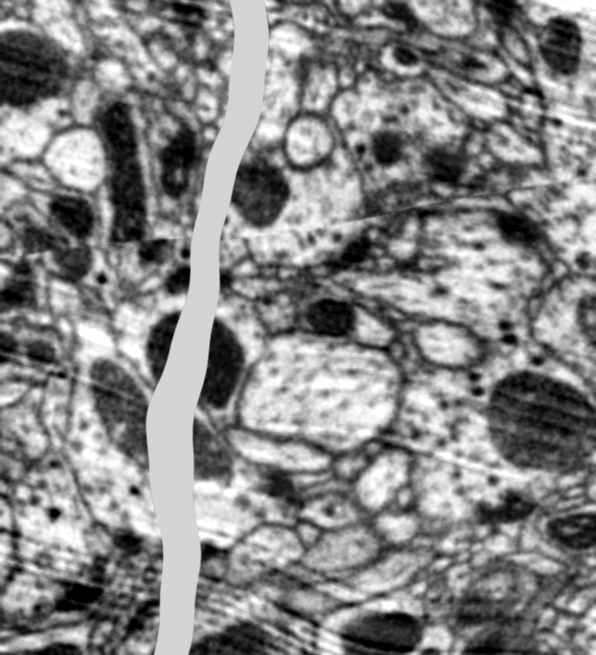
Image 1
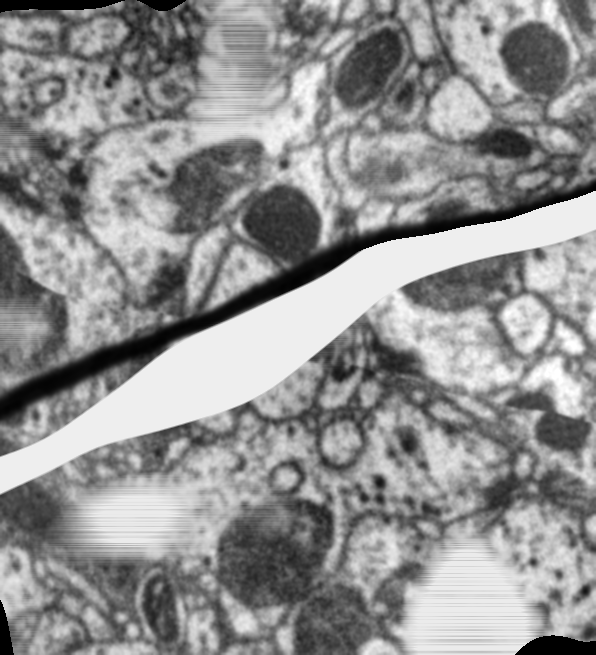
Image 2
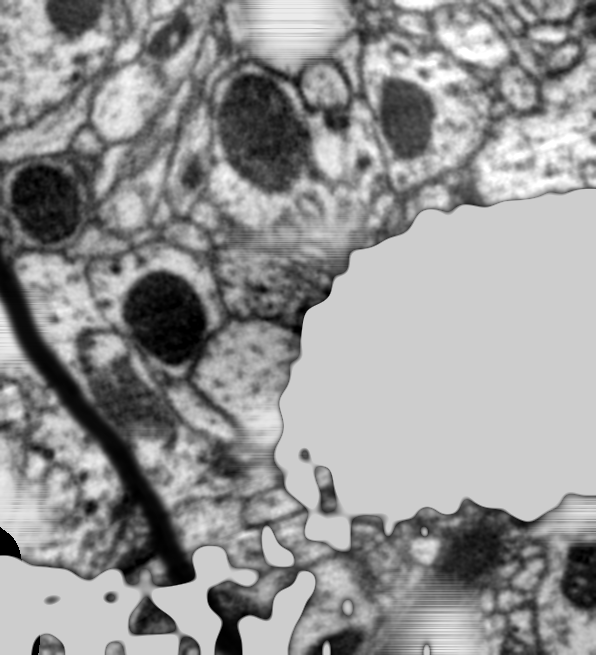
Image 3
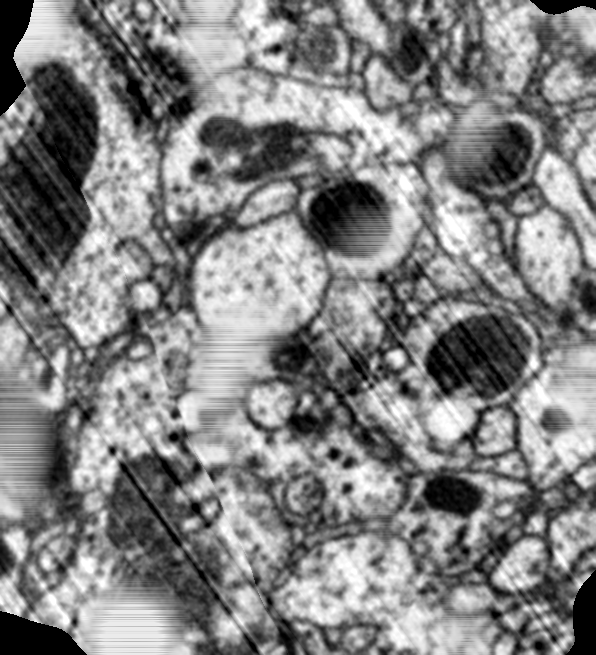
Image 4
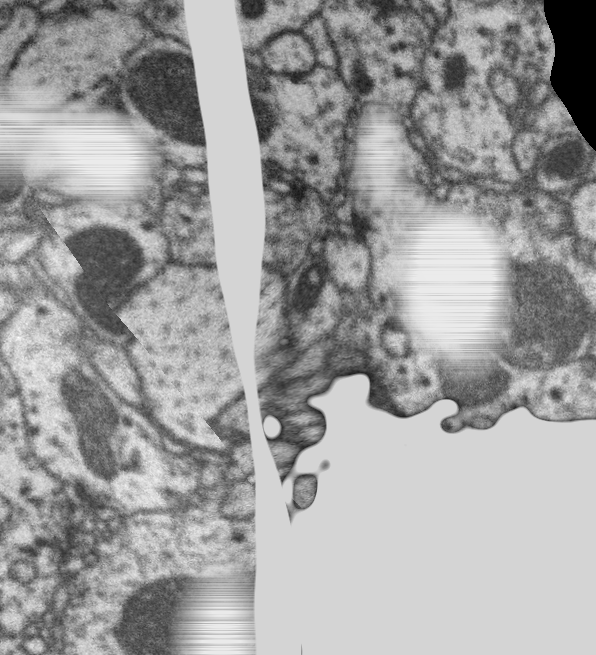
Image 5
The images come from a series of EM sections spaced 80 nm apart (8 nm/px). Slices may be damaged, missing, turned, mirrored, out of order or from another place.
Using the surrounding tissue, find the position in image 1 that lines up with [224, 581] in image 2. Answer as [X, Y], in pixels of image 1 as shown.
[572, 468]

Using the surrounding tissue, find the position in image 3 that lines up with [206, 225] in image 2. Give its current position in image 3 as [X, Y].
[177, 409]

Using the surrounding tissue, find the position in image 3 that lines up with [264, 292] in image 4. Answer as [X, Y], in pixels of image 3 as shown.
[271, 378]

